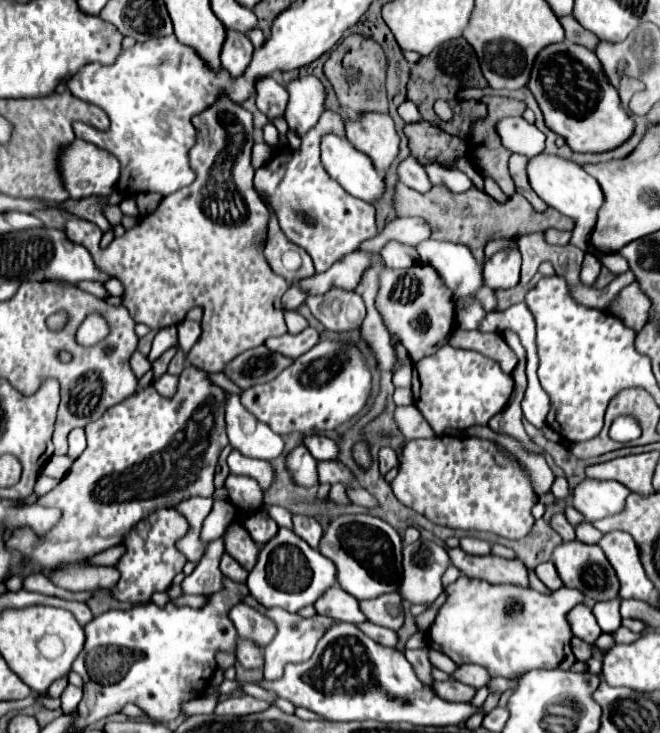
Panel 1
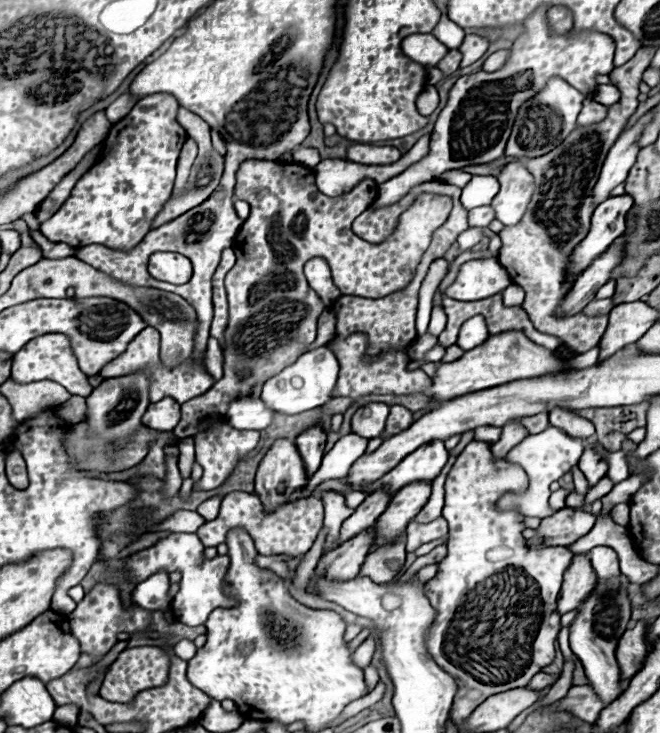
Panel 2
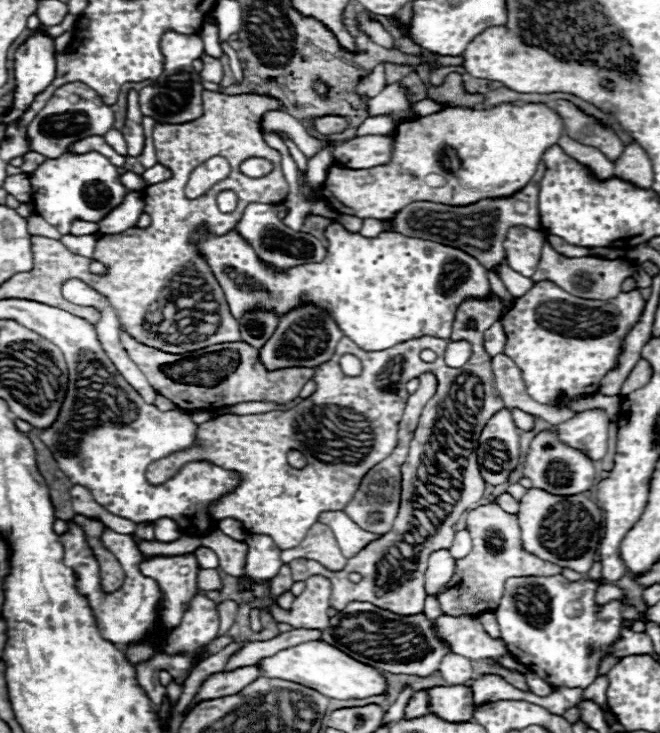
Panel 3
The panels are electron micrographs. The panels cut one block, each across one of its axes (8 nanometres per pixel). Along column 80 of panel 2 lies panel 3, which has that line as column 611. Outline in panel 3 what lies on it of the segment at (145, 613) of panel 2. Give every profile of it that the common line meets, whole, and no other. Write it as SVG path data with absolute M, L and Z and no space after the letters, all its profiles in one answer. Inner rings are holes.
M560 574L508 578L500 600L500 608L496 610L500 636L506 642L508 652L520 658L524 666L528 666L532 672L536 672L544 682L548 682L554 688L588 688L596 680L600 662L604 660L612 644L620 638L620 630L622 630L620 602L612 600L604 606L598 606L594 600L596 590L598 590L598 582L594 580L570 582Z

